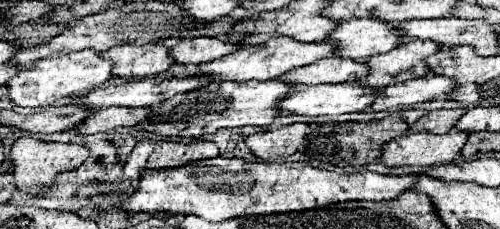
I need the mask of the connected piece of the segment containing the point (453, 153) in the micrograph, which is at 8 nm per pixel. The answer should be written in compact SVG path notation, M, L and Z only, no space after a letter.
M449 131L443 135L435 133L409 133L389 141L383 147L381 161L389 167L401 165L441 165L451 163L459 157L469 133Z

